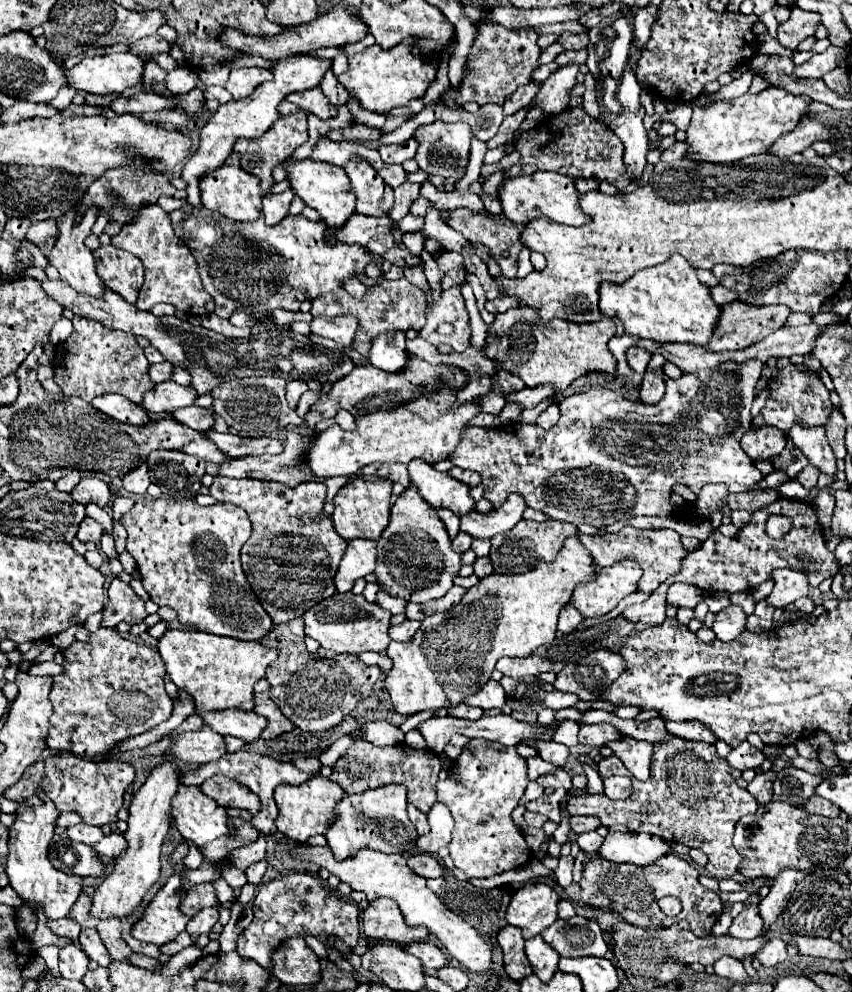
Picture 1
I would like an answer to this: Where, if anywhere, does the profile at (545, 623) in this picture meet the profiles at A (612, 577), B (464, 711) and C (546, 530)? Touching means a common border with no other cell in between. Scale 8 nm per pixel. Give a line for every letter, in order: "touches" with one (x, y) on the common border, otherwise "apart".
A: touches (582, 583)
B: touches (457, 704)
C: touches (539, 563)

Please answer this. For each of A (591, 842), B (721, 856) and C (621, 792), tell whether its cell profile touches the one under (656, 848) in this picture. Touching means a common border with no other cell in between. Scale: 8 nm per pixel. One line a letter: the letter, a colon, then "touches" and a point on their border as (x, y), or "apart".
A: touches (600, 845)
B: touches (651, 834)
C: apart

